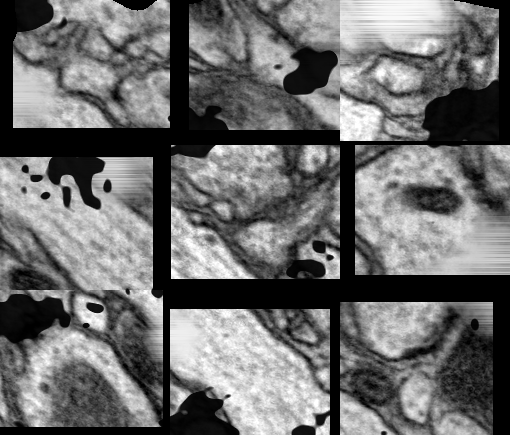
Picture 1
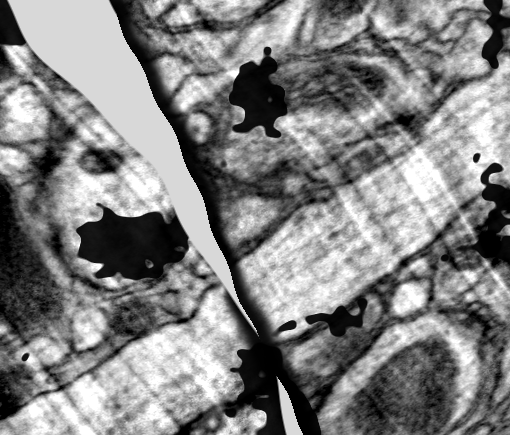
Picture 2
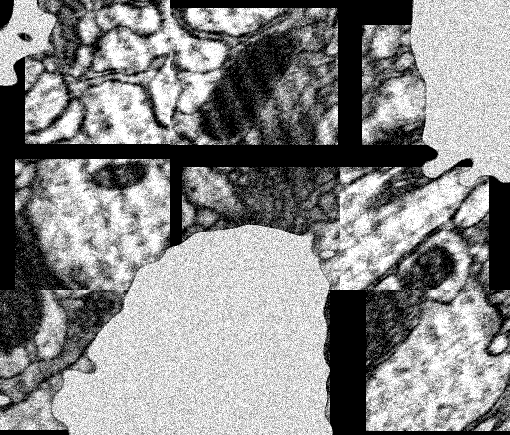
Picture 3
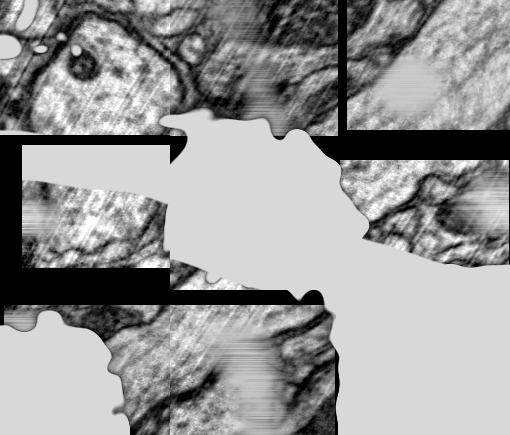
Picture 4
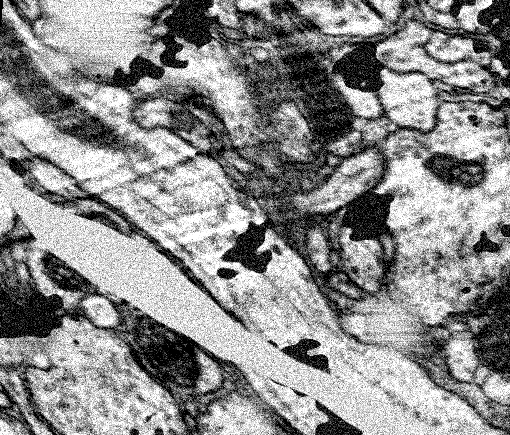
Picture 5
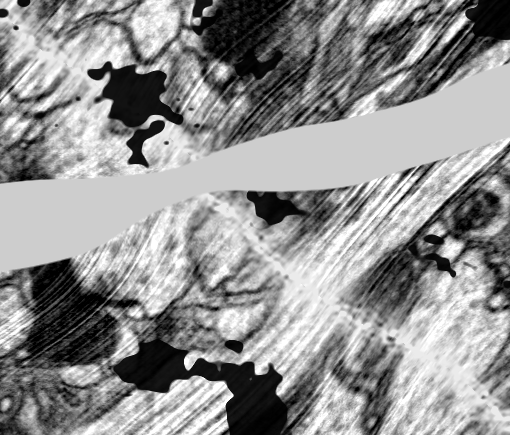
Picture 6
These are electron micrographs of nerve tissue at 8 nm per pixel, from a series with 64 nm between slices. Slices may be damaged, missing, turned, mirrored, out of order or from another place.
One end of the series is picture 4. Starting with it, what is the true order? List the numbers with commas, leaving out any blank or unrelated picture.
4, 2, 1, 5, 3, 6

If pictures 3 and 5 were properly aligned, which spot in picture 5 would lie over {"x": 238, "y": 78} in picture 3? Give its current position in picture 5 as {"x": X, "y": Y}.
{"x": 324, "y": 79}

